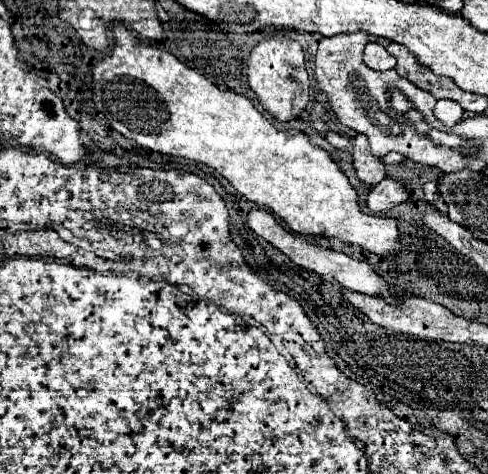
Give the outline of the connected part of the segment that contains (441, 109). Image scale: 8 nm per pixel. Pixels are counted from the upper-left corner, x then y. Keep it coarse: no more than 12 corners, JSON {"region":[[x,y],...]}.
{"region":[[437,100],[433,112],[445,126],[463,118],[461,104]]}

